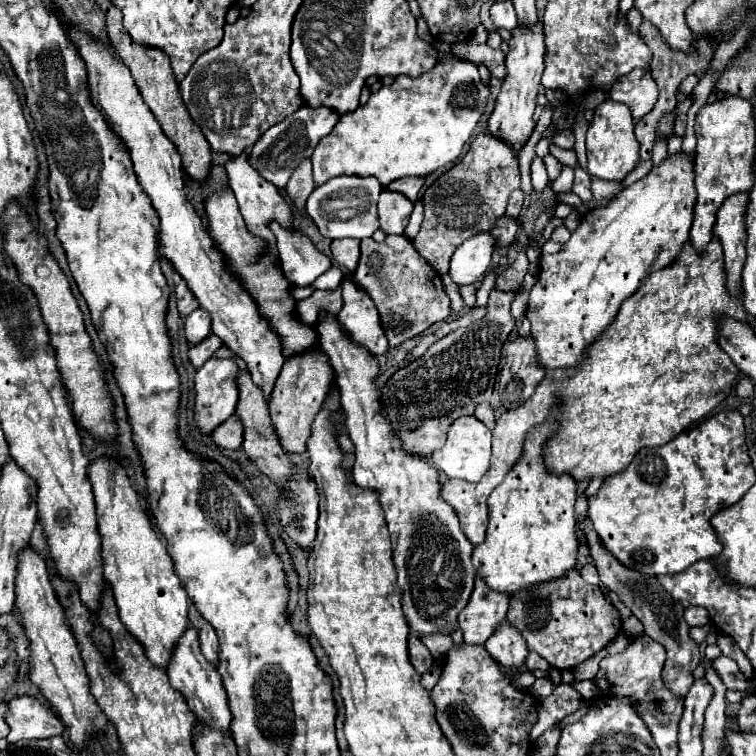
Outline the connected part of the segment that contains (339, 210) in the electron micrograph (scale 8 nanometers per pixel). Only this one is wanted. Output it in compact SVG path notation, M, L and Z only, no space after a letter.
M342 175L318 185L306 201L306 211L314 219L320 233L328 239L366 239L378 229L376 203L382 193L382 185L374 177Z

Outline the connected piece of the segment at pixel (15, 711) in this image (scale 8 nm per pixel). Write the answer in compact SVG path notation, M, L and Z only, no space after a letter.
M28 695L10 699L6 723L10 727L6 737L8 743L16 743L20 739L50 739L64 733L64 725L56 715L36 697Z

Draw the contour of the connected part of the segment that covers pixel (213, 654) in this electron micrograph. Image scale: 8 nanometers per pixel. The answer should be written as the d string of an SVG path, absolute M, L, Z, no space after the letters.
M206 623L200 631L200 649L202 649L202 655L208 659L208 663L216 665L218 663L218 637L216 637L216 631L210 623Z

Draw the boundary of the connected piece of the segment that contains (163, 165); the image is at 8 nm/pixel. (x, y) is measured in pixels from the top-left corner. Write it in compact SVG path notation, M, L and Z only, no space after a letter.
M70 35L70 39L76 43L80 57L86 63L92 103L104 113L112 131L126 143L138 183L160 215L160 251L186 279L200 307L210 313L212 333L218 335L228 349L232 349L246 361L252 381L262 389L264 399L270 401L274 383L286 361L282 355L282 341L258 313L254 299L246 295L242 283L238 283L238 279L228 271L222 251L214 245L214 239L210 237L206 225L194 211L192 203L186 199L182 161L174 143L164 135L150 109L144 105L128 67L116 55L106 55L106 51L98 47L98 43L74 39L74 35Z

